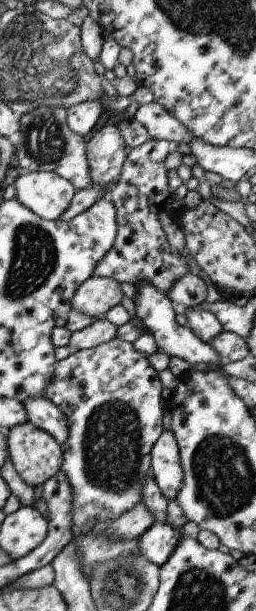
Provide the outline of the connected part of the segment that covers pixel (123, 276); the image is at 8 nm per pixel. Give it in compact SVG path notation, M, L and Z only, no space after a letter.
M149 138L127 155L119 179L107 195L116 208L117 236L110 251L96 264L92 276L134 285L146 280L167 295L174 281L190 272L180 252L170 247L158 218L160 212L172 207L168 197L172 191L168 186L168 171L164 166L164 160L172 148L168 140Z

